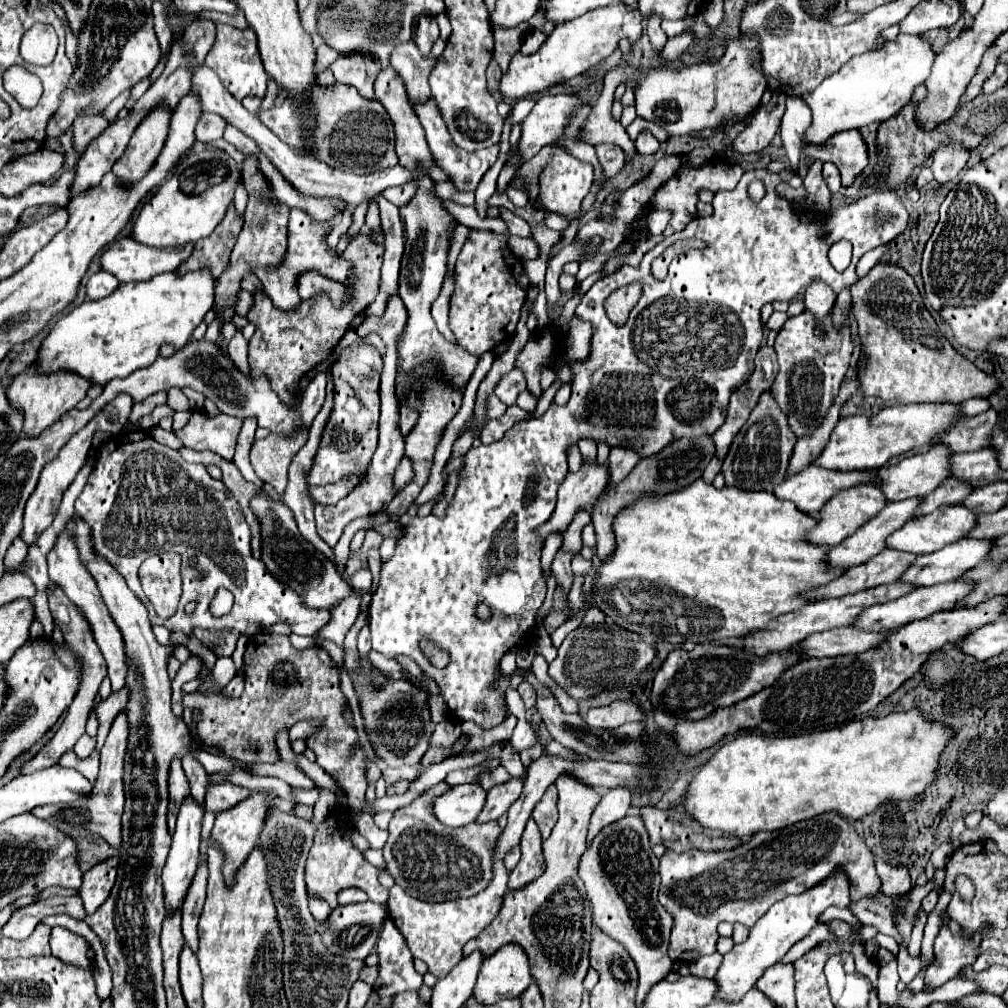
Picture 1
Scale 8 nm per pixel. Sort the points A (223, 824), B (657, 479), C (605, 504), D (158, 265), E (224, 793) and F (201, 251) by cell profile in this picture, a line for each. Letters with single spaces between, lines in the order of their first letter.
A
B C
D
E
F

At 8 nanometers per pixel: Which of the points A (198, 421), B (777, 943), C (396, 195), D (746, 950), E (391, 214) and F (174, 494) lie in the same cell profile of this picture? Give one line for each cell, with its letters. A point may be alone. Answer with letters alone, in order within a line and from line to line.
A
B D
C
E
F

